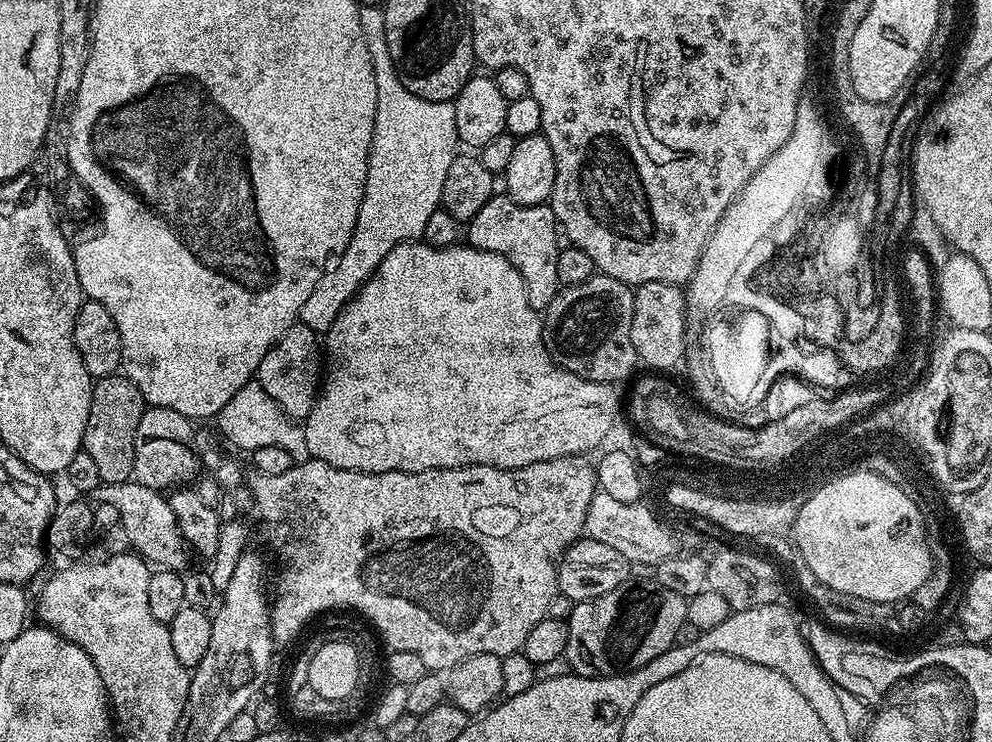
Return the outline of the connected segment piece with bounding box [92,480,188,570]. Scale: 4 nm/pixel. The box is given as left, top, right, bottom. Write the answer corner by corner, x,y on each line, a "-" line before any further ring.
135,480
126,483
101,484
92,493
97,503
114,506
121,516
121,529
129,542
127,544
137,555
144,557
151,565
173,570
182,570
188,560
186,541
177,526
177,516
171,501
159,490
142,486

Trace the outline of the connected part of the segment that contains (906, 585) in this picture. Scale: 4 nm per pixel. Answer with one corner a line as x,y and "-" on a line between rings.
873,470
869,476
848,476
848,480
836,480
836,484
828,484
814,494
808,502
798,510
796,520
792,524
792,538
795,540
797,549
805,559
806,566
814,572
814,577
832,590
841,591
842,594
850,594
856,599
869,599
870,602
886,603
895,605
896,600
907,601
926,582
933,565
932,552
928,546
928,535
925,532
924,513
920,512
915,501
909,493
904,492
900,485
895,484
887,475
880,476
880,472

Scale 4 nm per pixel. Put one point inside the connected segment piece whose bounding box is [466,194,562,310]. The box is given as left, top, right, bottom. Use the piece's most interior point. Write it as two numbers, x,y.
524,235

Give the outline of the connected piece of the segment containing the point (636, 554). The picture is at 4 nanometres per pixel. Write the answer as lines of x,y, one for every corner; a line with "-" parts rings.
597,491
595,498
590,502
590,510
584,523
587,539
603,542
618,550
633,565
649,564
655,566
661,560
668,560
672,556
675,545
675,534
667,523
654,518
651,507
644,502
627,504
618,502
611,494

